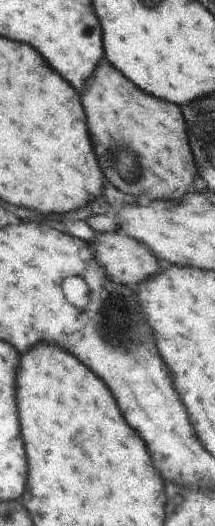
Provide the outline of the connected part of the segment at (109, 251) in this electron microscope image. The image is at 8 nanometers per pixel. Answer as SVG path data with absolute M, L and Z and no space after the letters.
M121 232L98 233L89 245L111 281L137 285L162 270L156 255L146 245Z

